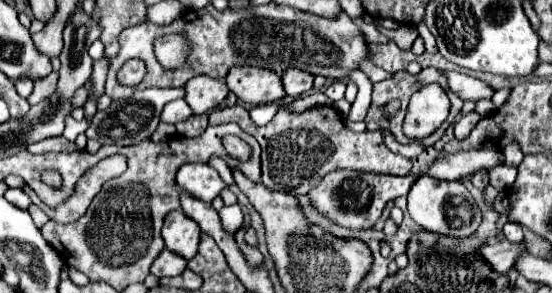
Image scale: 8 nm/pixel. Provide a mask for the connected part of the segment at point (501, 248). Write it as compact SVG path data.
M505 239L503 241L497 241L495 245L485 245L479 249L481 255L491 263L491 267L499 273L505 273L507 271L507 265L511 265L511 261L515 261L523 251L527 251L525 243L523 247L515 245L515 243L507 243Z

